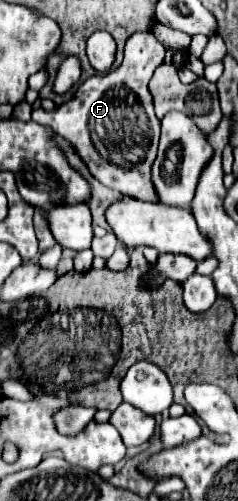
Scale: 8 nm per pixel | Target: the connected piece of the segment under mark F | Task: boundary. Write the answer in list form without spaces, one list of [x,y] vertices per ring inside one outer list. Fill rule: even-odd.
[[[134,33],[126,41],[124,61],[118,69],[106,75],[92,75],[86,79],[76,95],[56,107],[56,111],[33,109],[31,119],[50,125],[62,139],[70,141],[80,157],[86,161],[90,173],[106,187],[134,199],[158,203],[154,187],[150,187],[150,165],[156,157],[160,121],[154,115],[148,81],[158,65],[164,63],[166,47],[152,33]]]

